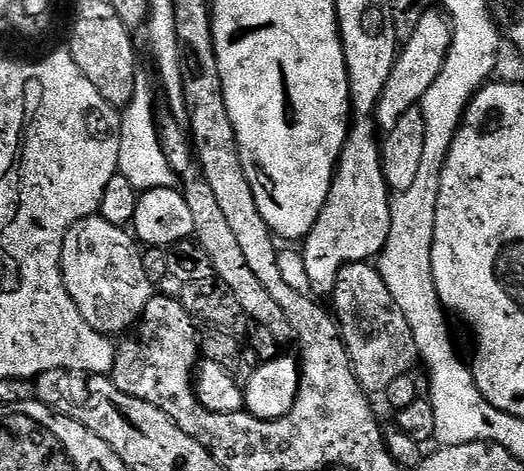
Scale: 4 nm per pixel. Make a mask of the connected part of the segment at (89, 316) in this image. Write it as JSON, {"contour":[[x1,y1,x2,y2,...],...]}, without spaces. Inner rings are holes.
{"contour":[[101,214,89,216,68,230,62,247,62,277,64,286,72,302,76,302,76,310,80,310,84,322,88,322,92,330,111,338,117,337,117,332,125,333,133,329,152,295,152,285,148,274,144,274,142,252,135,237,126,228,108,222]]}

